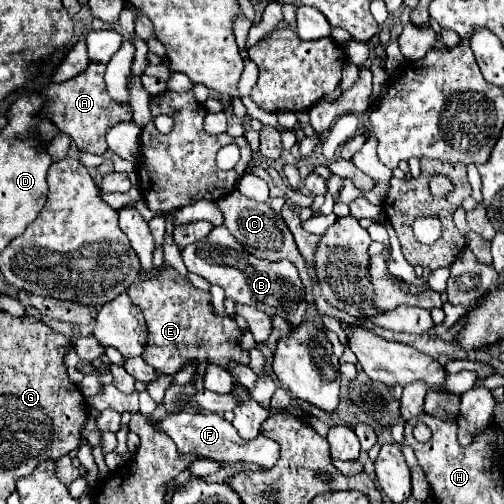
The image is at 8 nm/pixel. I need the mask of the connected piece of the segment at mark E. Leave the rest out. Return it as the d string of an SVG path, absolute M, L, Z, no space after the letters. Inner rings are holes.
M166 264L166 270L150 282L134 282L126 294L142 310L148 322L148 344L142 358L160 374L174 376L190 362L218 364L226 370L230 362L244 366L250 364L250 354L240 350L242 330L238 328L236 320L228 316L216 316L210 304L210 292L194 288L170 264Z

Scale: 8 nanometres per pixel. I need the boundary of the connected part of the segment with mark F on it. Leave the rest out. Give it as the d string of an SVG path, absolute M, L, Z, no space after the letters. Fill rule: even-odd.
M182 410L182 412L176 412L176 414L170 414L166 416L160 424L158 424L158 430L166 432L178 446L178 452L184 452L184 454L196 454L196 456L202 456L202 458L210 458L210 460L218 460L218 462L236 462L236 460L246 460L246 462L258 462L266 468L272 468L278 460L278 454L280 454L280 448L278 448L278 442L266 438L266 436L258 436L250 442L244 442L238 432L234 430L234 426L230 422L226 422L220 414L198 414L198 412L188 412L188 410Z

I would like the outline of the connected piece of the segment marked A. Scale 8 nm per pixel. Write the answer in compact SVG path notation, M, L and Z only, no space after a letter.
M90 62L90 66L78 74L74 80L62 84L50 84L44 90L46 104L40 110L40 118L50 120L60 132L70 134L78 150L90 154L104 154L108 150L106 144L106 128L110 124L118 124L122 120L130 120L130 106L120 106L110 100L104 84L104 64Z

